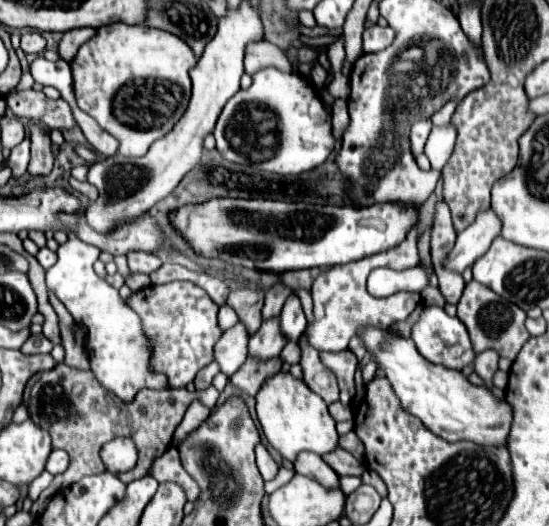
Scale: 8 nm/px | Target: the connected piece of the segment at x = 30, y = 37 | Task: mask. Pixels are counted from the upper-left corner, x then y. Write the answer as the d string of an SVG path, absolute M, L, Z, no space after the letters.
M36 30L22 32L22 44L20 44L20 48L26 54L42 54L44 46L46 46L46 40L42 38L40 32L36 32Z

